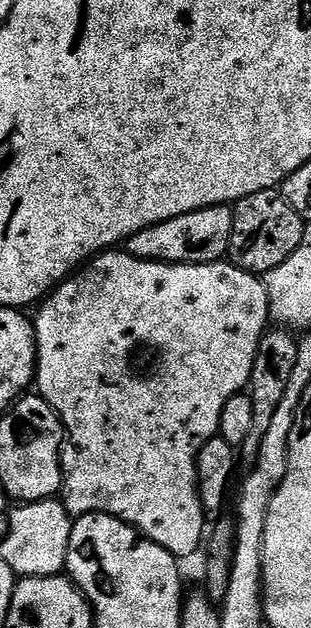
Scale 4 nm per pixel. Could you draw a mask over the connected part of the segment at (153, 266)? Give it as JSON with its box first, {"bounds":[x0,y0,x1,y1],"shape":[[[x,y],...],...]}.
{"bounds":[35,251,271,559],"shape":[[[106,251],[97,254],[88,262],[80,270],[79,275],[70,276],[62,281],[58,288],[44,298],[37,311],[35,328],[38,361],[35,385],[36,388],[41,388],[38,389],[40,396],[49,401],[51,407],[61,416],[68,440],[71,445],[73,441],[74,447],[77,448],[73,466],[68,466],[63,486],[65,510],[74,519],[88,513],[110,513],[112,517],[133,526],[148,541],[159,543],[159,547],[163,547],[174,557],[184,559],[191,556],[200,545],[202,548],[207,537],[207,514],[201,505],[201,497],[197,494],[197,456],[203,443],[218,436],[227,399],[242,392],[252,382],[255,355],[259,351],[261,338],[271,325],[269,296],[264,280],[258,274],[240,269],[238,265],[225,259],[208,261],[202,265],[172,265],[166,261],[148,261],[132,257],[127,251]]]}

